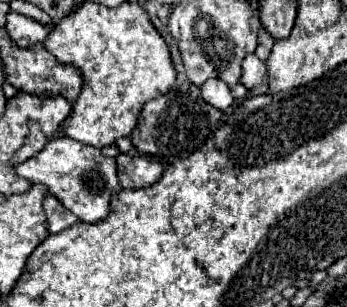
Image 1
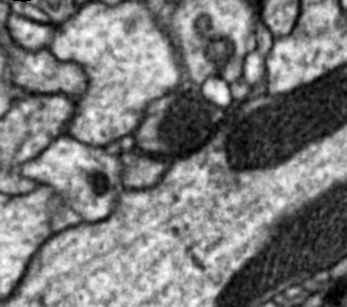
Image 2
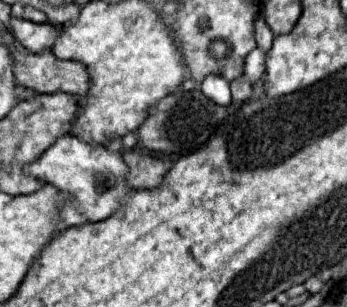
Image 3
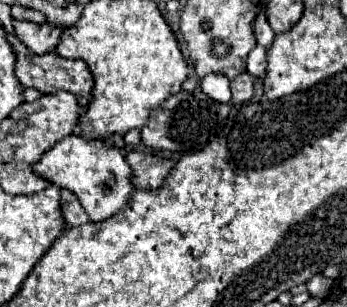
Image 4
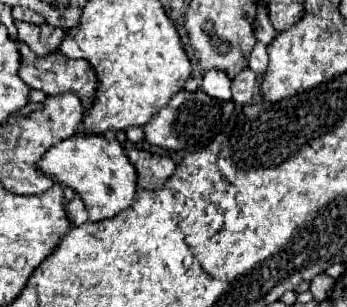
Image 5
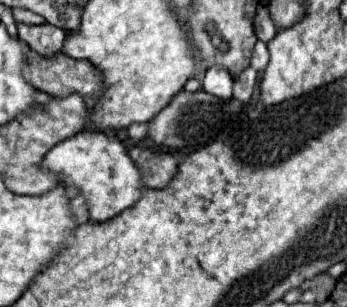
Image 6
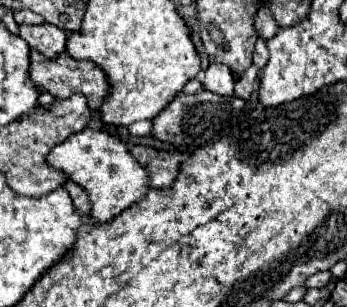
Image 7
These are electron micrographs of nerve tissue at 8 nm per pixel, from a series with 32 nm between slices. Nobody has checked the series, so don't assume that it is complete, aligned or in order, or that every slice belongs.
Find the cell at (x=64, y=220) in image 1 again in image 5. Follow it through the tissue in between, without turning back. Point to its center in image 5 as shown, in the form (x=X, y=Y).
(x=78, y=213)

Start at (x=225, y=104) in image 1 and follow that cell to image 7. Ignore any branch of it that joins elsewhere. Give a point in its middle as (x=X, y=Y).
(x=219, y=80)

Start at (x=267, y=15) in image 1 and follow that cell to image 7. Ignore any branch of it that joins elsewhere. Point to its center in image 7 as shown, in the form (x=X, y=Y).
(x=289, y=7)

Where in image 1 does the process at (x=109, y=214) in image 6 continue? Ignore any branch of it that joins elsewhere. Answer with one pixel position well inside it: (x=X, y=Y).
(x=81, y=177)

